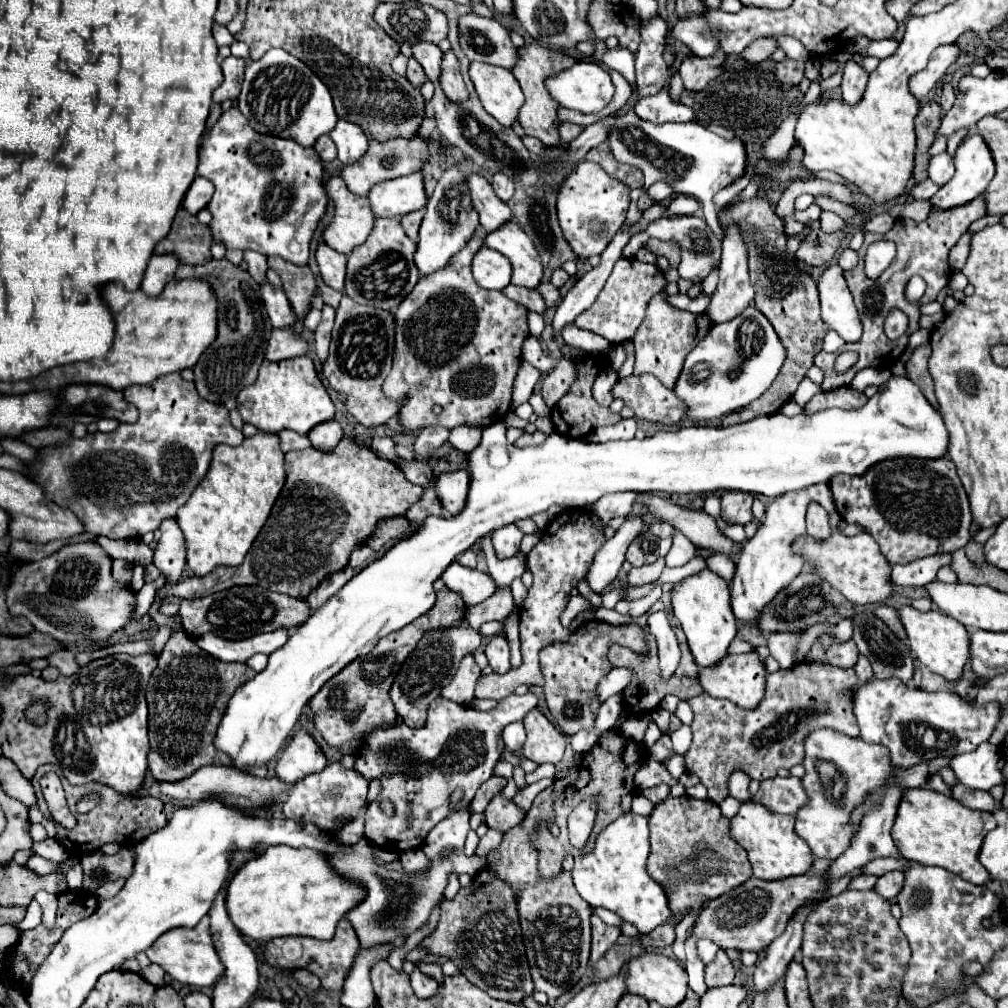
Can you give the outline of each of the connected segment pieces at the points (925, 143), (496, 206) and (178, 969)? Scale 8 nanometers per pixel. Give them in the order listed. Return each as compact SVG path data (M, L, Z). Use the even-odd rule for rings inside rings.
M924 103L920 113L916 115L916 167L914 167L914 183L920 183L928 177L928 161L930 161L930 145L936 139L936 131L942 119L942 111L938 103Z
M472 173L468 177L468 187L470 187L472 203L480 215L480 225L486 229L486 233L500 229L502 225L506 225L514 219L510 207L498 199L492 185L482 175Z
M204 917L196 927L192 929L170 929L164 935L160 935L154 945L146 951L148 959L152 963L158 963L174 981L182 983L182 985L192 985L192 987L210 987L214 985L222 973L224 973L224 965L216 955L212 937L210 937L210 921L208 917Z

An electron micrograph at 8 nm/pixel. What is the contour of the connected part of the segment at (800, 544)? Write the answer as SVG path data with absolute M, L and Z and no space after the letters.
M838 513L830 515L832 523L832 537L824 543L816 543L812 537L800 537L794 543L794 549L800 551L806 563L812 567L816 575L828 581L834 589L838 589L850 603L854 605L870 605L870 603L884 603L892 595L892 579L890 579L890 563L878 549L878 543L868 535L860 533L854 537L844 537L836 531Z

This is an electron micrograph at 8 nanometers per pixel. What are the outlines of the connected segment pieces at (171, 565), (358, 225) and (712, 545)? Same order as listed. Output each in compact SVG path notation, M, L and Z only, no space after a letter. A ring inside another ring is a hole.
M174 519L162 521L162 537L154 551L154 565L168 577L168 585L176 583L186 565L186 543Z
M332 177L326 191L336 203L336 213L332 225L324 231L324 241L338 253L350 255L354 247L366 241L376 217L368 199L350 193L342 177Z
M644 493L642 503L656 519L662 519L672 527L680 529L694 545L712 549L716 553L726 553L730 557L738 557L738 543L724 537L716 521L706 511L688 511L686 507L672 505L666 497L648 493Z

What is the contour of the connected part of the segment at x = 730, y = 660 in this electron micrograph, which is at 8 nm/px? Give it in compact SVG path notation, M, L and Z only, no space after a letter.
M756 653L728 655L718 665L700 669L700 683L702 683L704 691L712 697L728 699L742 709L756 709L758 703L762 701L764 689L766 689L766 667L764 667L764 661Z

